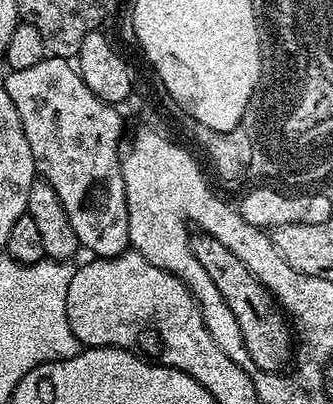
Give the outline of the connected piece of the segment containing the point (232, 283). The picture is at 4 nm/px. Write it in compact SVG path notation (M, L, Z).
M191 235L191 250L197 262L209 273L222 300L229 306L237 326L240 327L248 353L253 362L264 370L282 368L286 358L294 352L294 337L286 315L271 292L249 271L248 267L227 246L209 235Z

